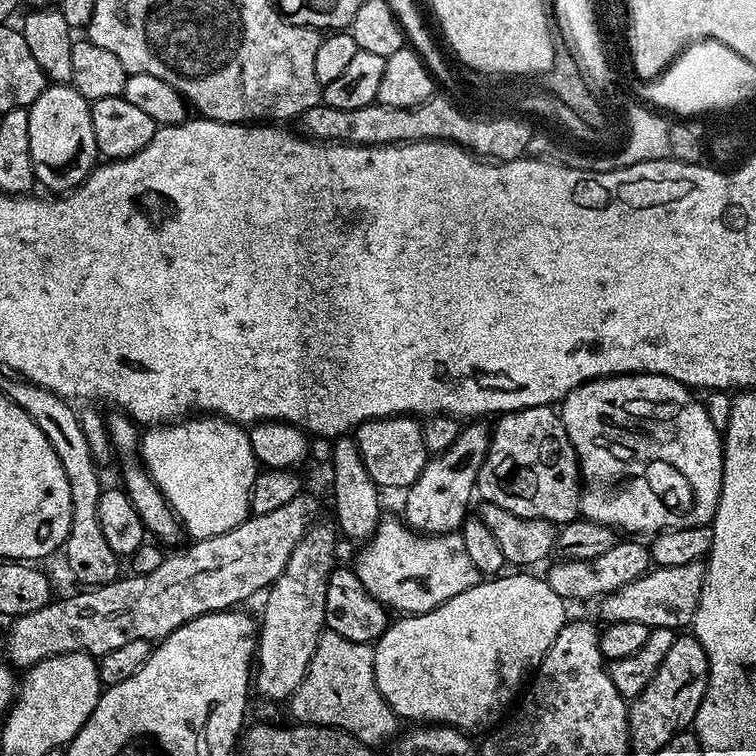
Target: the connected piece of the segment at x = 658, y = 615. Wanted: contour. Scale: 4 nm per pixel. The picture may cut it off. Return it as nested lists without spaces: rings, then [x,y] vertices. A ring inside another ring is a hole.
[[[700,562],[686,566],[653,567],[642,578],[603,597],[598,604],[600,616],[604,622],[642,622],[650,630],[687,629],[691,625],[698,606],[698,598],[702,594],[705,571],[705,565]]]

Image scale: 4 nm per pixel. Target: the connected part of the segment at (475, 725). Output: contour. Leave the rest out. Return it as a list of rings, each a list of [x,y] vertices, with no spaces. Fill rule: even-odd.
[[[516,570],[513,572],[516,572],[513,576],[500,574],[495,578],[481,579],[474,586],[462,590],[462,594],[454,594],[454,598],[450,598],[445,604],[429,612],[401,615],[396,618],[400,620],[393,619],[389,623],[387,630],[380,635],[380,639],[375,641],[373,662],[377,688],[381,691],[382,698],[391,706],[394,714],[401,721],[416,720],[412,722],[420,726],[447,726],[459,728],[465,734],[473,734],[472,732],[480,732],[483,728],[493,727],[492,729],[495,729],[505,719],[504,711],[508,707],[511,709],[514,701],[521,695],[522,685],[525,683],[524,672],[529,671],[528,673],[531,673],[533,670],[539,669],[542,658],[548,653],[554,638],[558,638],[558,634],[564,629],[564,625],[570,616],[570,613],[564,609],[564,604],[566,605],[565,597],[554,590],[550,590],[547,579],[543,575],[531,576],[528,573],[531,571],[528,570]]]

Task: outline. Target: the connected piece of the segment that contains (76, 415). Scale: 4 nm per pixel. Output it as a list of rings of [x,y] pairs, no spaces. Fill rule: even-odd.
[[[8,378],[5,384],[2,384],[2,390],[8,395],[12,401],[18,406],[22,406],[22,410],[26,410],[26,414],[30,414],[30,418],[34,422],[34,426],[38,426],[38,430],[42,430],[42,434],[46,434],[46,438],[50,442],[50,446],[54,446],[54,454],[58,454],[58,462],[62,462],[62,470],[66,470],[66,482],[70,482],[70,502],[72,503],[72,521],[70,522],[70,530],[68,531],[68,539],[64,541],[62,555],[68,559],[68,568],[72,571],[72,576],[76,580],[81,580],[84,586],[99,586],[108,584],[110,581],[117,579],[121,575],[118,563],[118,557],[114,550],[110,550],[110,546],[106,542],[106,538],[102,535],[102,528],[98,522],[98,502],[100,501],[100,493],[102,491],[102,483],[100,484],[100,476],[96,473],[96,460],[92,457],[93,443],[86,438],[84,433],[85,427],[80,423],[80,412],[77,411],[69,401],[63,400],[58,394],[54,394],[50,390],[46,390],[37,384],[30,384],[23,378]]]

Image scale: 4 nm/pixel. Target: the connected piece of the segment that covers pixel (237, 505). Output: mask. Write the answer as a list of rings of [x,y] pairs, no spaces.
[[[200,414],[195,418],[184,418],[179,422],[152,426],[143,433],[142,456],[143,452],[143,463],[151,474],[152,481],[162,490],[183,531],[187,535],[189,532],[193,541],[226,534],[226,530],[234,530],[234,526],[248,519],[248,499],[258,475],[258,465],[248,441],[248,433],[241,425],[233,424],[223,416]]]

